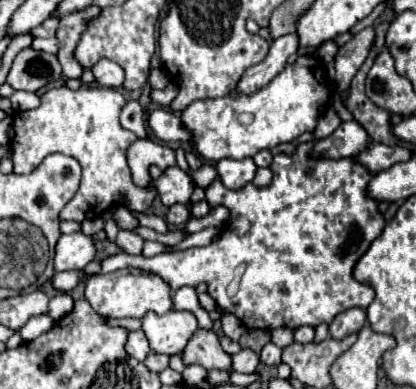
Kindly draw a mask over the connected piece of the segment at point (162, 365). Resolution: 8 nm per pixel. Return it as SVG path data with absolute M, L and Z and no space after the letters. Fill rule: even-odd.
M148 354L148 358L144 360L144 364L154 372L166 370L168 362L170 362L170 356L166 356L166 354Z

